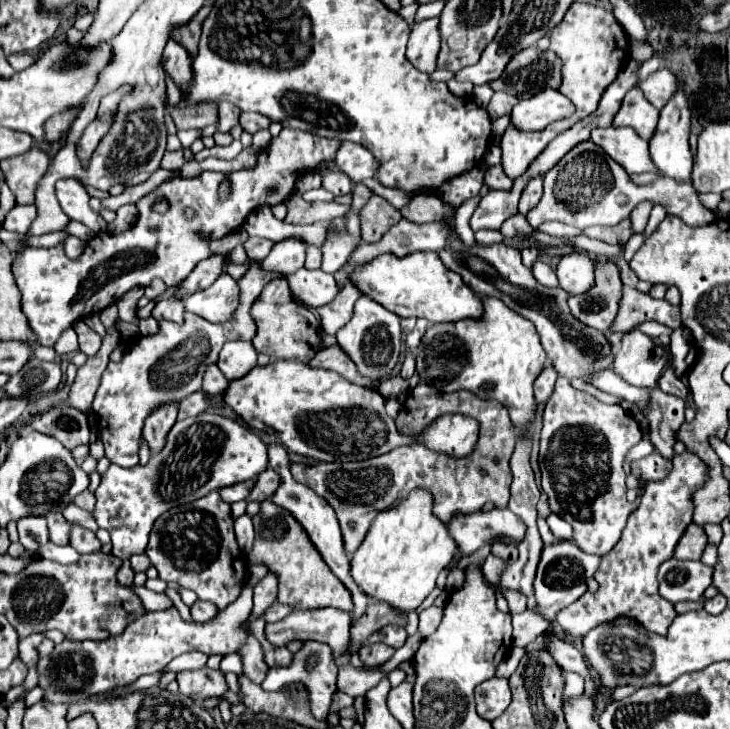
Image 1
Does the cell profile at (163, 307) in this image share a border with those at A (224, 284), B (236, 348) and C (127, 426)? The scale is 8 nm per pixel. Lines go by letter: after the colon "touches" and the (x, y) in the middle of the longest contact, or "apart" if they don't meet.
A: touches (183, 305)
B: apart
C: touches (173, 320)

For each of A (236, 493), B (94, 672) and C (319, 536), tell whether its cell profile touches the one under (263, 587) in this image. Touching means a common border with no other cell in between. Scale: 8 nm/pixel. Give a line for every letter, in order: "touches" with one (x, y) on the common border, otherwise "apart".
A: apart
B: touches (253, 602)
C: apart

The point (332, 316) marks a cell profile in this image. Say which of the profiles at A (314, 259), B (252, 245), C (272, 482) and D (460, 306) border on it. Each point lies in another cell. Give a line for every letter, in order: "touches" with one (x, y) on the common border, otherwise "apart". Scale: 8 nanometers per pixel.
A: apart
B: apart
C: apart
D: touches (357, 286)

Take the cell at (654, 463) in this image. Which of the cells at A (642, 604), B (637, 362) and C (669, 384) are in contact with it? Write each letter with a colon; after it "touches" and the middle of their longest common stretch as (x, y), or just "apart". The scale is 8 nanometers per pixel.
A: touches (664, 477)
B: apart
C: apart

